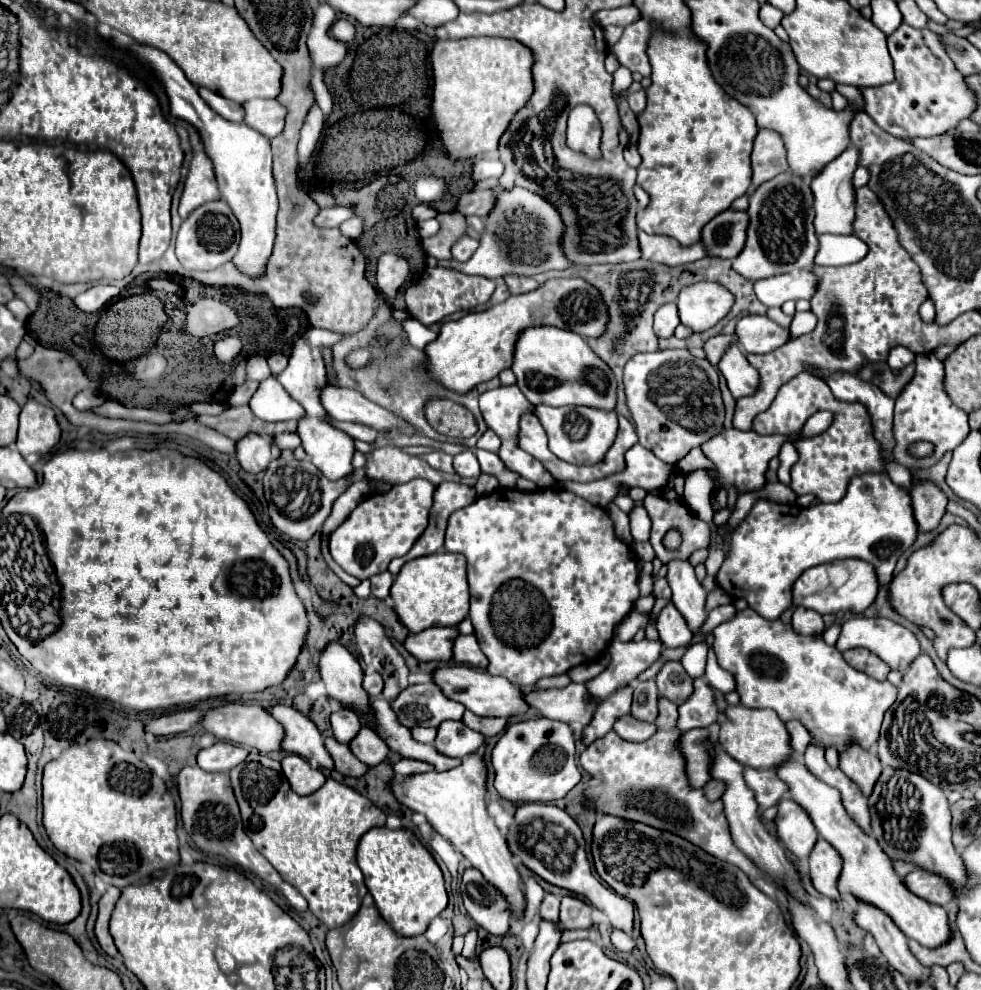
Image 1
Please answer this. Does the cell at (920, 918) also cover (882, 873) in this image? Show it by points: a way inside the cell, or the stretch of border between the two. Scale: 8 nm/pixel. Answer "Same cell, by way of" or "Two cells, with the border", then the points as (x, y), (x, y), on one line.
Same cell, by way of (904, 899)

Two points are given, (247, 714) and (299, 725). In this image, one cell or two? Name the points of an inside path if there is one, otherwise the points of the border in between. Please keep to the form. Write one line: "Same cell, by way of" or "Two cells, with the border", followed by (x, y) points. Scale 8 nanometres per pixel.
Two cells, with the border (267, 707), (267, 710), (274, 716), (274, 719), (276, 719), (278, 723), (281, 723), (284, 726), (285, 737), (282, 741), (283, 751)

